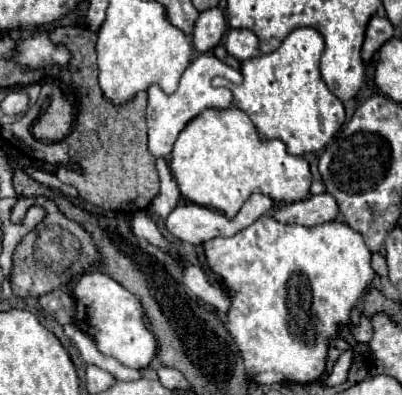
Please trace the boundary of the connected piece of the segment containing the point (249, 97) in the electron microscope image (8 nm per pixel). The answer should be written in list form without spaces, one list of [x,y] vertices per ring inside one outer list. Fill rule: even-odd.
[[[299,27],[285,37],[285,41],[281,43],[281,47],[277,51],[245,61],[241,65],[241,73],[243,73],[241,87],[231,87],[233,105],[251,117],[259,135],[263,139],[285,141],[287,151],[291,155],[305,155],[311,151],[321,151],[333,139],[333,135],[341,129],[341,125],[345,121],[343,103],[327,89],[327,85],[323,83],[321,73],[319,73],[319,59],[321,59],[323,49],[325,49],[325,43],[323,43],[323,37],[319,31],[315,31],[311,27]]]

